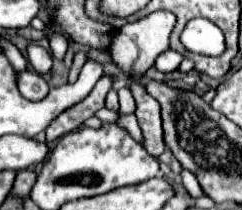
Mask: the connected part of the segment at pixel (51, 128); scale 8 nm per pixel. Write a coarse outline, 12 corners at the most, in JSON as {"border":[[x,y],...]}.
{"border":[[101,76],[79,104],[47,126],[47,142],[73,132],[105,106],[111,78]]}

